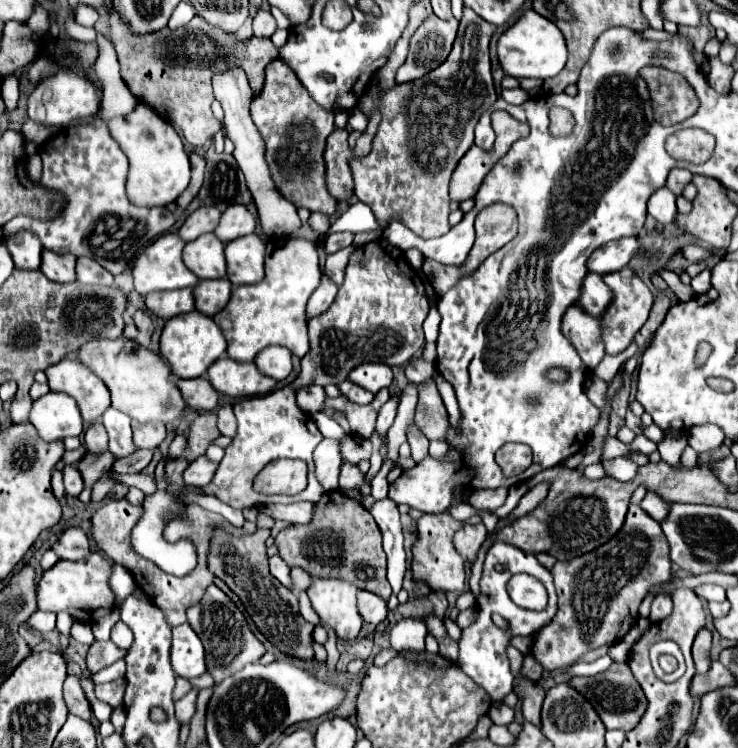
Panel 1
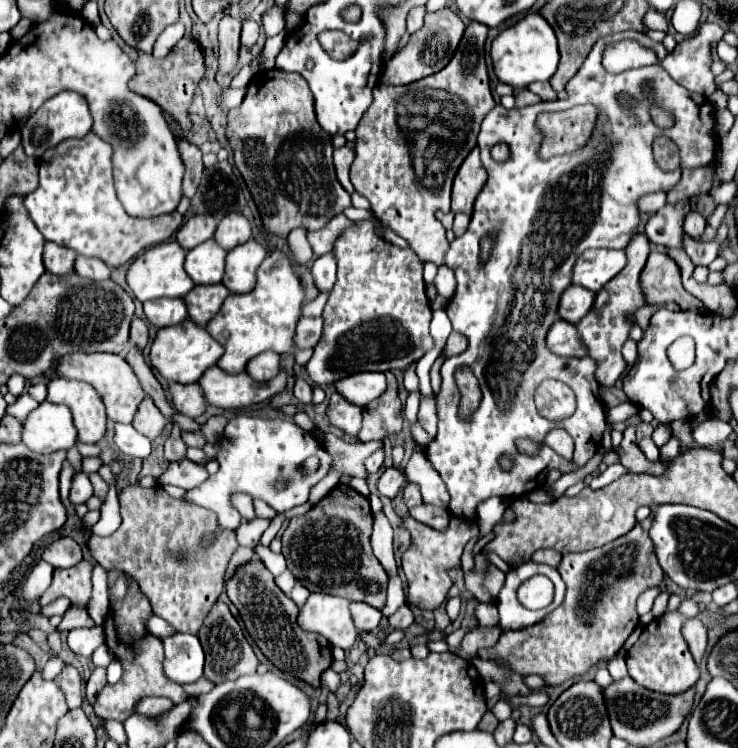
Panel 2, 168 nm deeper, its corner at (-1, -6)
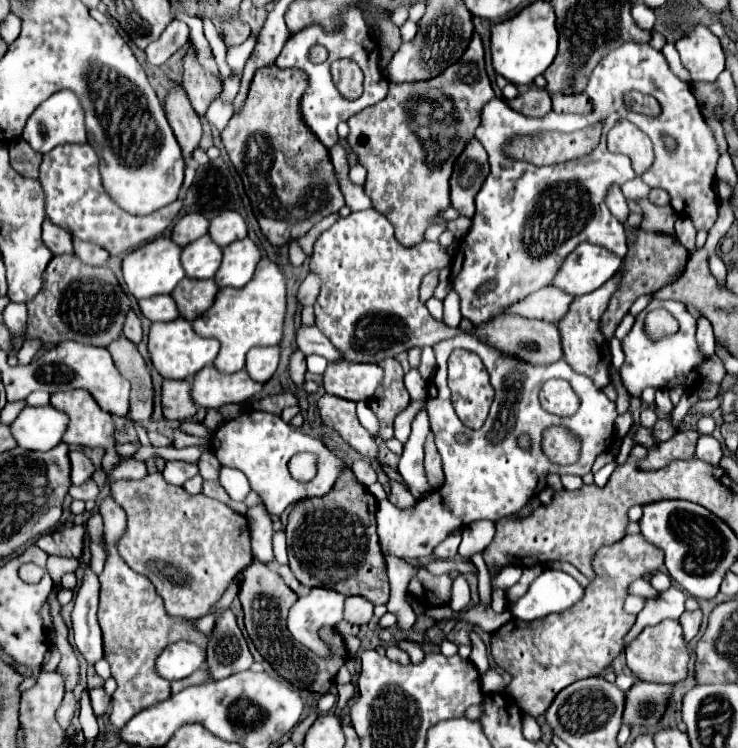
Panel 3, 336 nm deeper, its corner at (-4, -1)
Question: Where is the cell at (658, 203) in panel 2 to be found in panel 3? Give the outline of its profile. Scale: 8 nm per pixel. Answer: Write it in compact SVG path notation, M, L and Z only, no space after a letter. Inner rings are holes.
M634 178L634 180L628 180L622 184L622 192L628 200L636 200L636 198L648 198L650 188L640 178Z

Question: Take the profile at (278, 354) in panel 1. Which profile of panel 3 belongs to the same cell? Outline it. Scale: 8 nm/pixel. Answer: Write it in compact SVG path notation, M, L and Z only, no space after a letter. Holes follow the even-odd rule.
M278 346L252 348L246 354L246 370L250 378L256 378L256 382L268 382L278 368L278 358L280 358Z

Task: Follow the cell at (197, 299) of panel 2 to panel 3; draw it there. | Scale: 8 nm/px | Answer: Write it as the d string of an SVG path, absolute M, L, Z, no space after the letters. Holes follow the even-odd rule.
M184 278L180 280L180 286L176 286L176 290L172 290L172 298L176 300L180 318L186 318L188 322L200 314L204 314L214 298L216 298L218 286L214 280L192 280L192 278Z

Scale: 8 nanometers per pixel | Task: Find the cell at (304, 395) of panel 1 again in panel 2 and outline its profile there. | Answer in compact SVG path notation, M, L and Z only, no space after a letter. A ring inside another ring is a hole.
M297 379L297 383L295 383L295 397L303 403L303 405L309 405L309 403L313 403L313 387L307 383L307 381L303 381L303 379Z

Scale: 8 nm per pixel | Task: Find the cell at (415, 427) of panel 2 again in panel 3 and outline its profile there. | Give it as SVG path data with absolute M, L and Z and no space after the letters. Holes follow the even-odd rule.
M410 368L410 372L404 376L404 382L406 382L406 388L410 392L410 398L412 400L418 400L418 398L426 398L426 382L422 380L418 368Z

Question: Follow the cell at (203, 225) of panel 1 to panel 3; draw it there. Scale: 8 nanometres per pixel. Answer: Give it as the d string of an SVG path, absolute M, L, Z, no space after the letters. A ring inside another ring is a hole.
M186 214L172 228L172 240L184 248L200 236L208 234L208 220L202 214Z

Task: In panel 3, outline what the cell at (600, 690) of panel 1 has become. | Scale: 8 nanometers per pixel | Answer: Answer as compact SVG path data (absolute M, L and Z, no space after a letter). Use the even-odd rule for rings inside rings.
M638 682L626 694L626 708L622 720L628 726L638 726L642 730L654 730L660 716L668 706L668 696L672 686Z

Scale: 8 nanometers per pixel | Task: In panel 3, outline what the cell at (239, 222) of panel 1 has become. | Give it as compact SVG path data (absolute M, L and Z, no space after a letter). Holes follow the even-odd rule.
M224 210L210 220L208 234L218 246L224 248L234 240L240 240L246 236L246 222L236 210Z

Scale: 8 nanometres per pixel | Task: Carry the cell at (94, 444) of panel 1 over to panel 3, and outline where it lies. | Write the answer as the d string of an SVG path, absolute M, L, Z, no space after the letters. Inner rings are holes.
M126 458L116 466L116 470L112 470L110 480L138 480L144 478L146 474L148 474L146 462L136 458Z

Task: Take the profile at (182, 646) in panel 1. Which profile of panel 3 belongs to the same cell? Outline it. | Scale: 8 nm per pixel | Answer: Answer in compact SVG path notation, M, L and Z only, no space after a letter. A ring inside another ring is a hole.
M174 642L156 658L156 672L166 680L182 680L200 670L204 652L192 642Z

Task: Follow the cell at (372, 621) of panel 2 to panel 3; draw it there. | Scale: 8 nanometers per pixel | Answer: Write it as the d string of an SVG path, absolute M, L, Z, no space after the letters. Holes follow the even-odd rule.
M348 596L346 604L344 604L344 620L348 620L350 624L366 624L372 616L374 604L368 602L366 598L360 596Z

